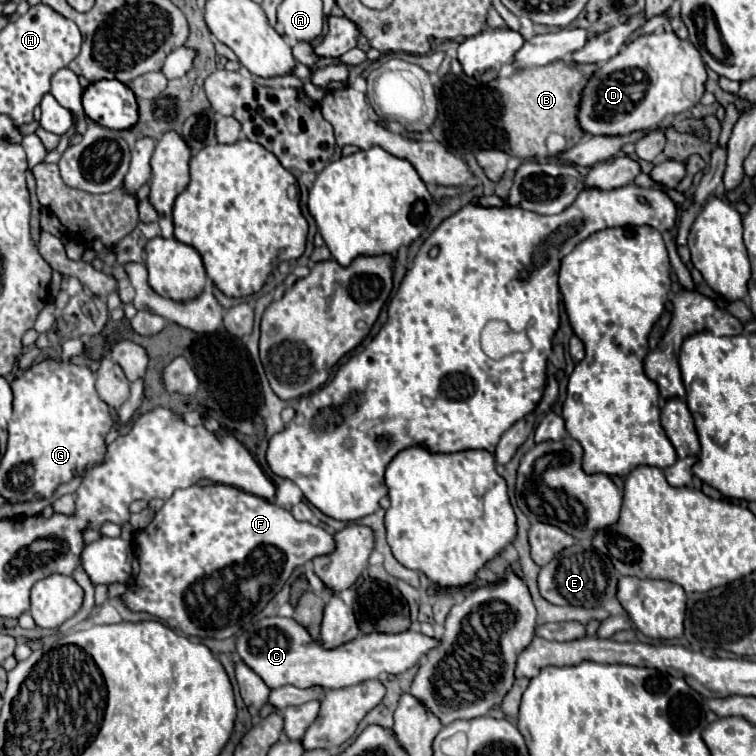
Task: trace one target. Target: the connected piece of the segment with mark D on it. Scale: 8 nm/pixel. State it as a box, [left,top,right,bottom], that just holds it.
[578,30,704,136]

